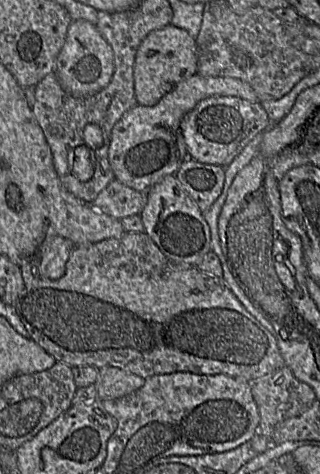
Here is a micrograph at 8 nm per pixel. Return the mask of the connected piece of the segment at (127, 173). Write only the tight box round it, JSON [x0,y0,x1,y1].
[108,74,258,192]

